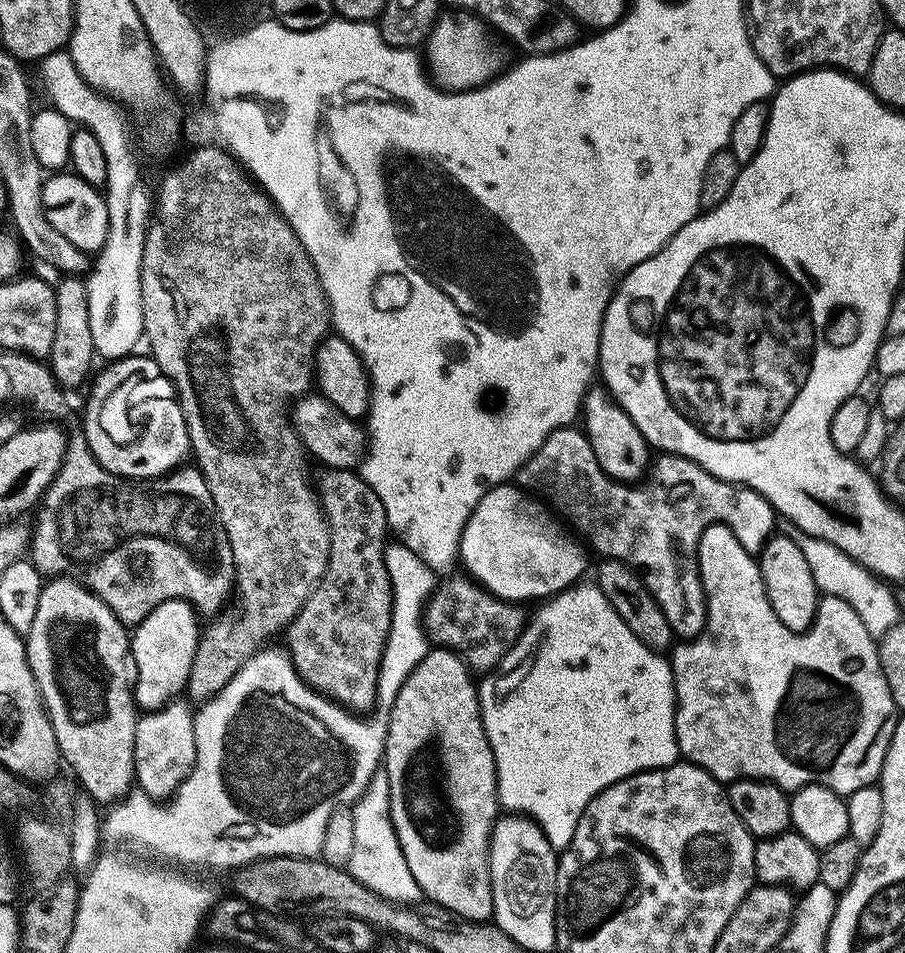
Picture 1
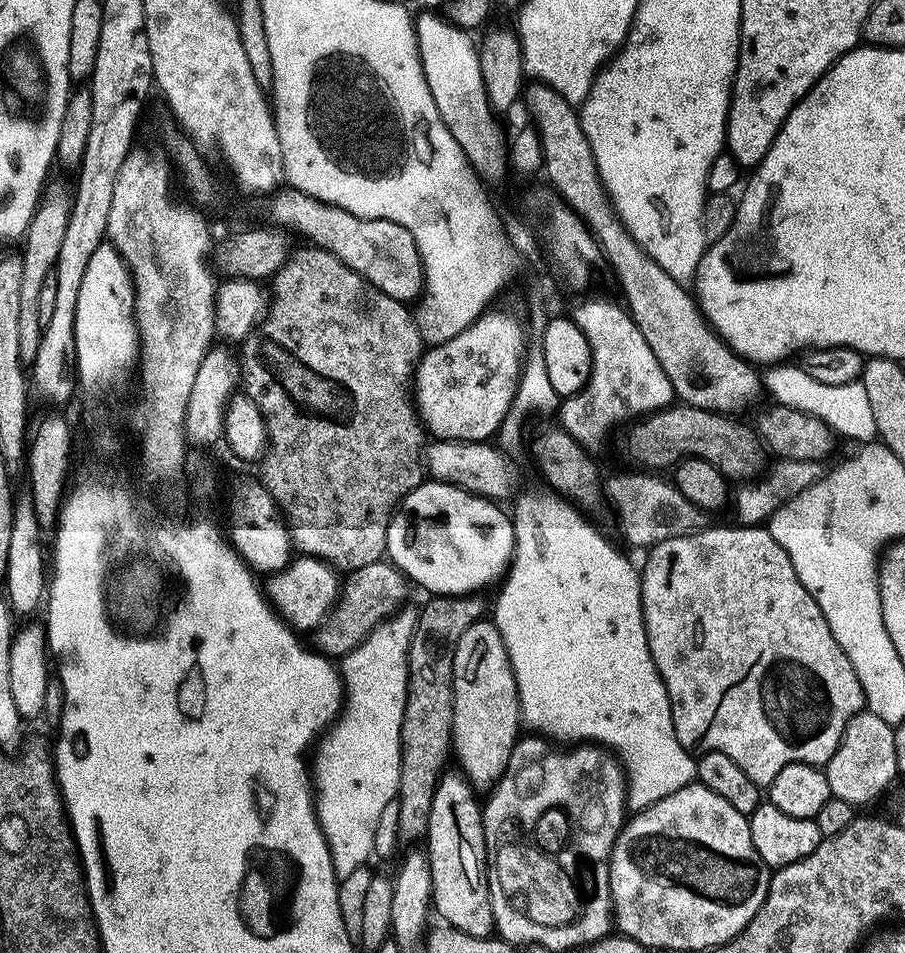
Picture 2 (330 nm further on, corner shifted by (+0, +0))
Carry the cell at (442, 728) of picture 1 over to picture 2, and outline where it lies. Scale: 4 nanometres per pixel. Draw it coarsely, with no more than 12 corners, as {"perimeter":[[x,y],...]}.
{"perimeter":[[495,623],[454,658],[452,752],[477,790],[504,777],[520,695]]}

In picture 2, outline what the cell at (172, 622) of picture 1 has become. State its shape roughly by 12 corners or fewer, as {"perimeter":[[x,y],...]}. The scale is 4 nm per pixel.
{"perimeter":[[293,559],[266,595],[297,634],[323,627],[340,602],[327,560]]}

